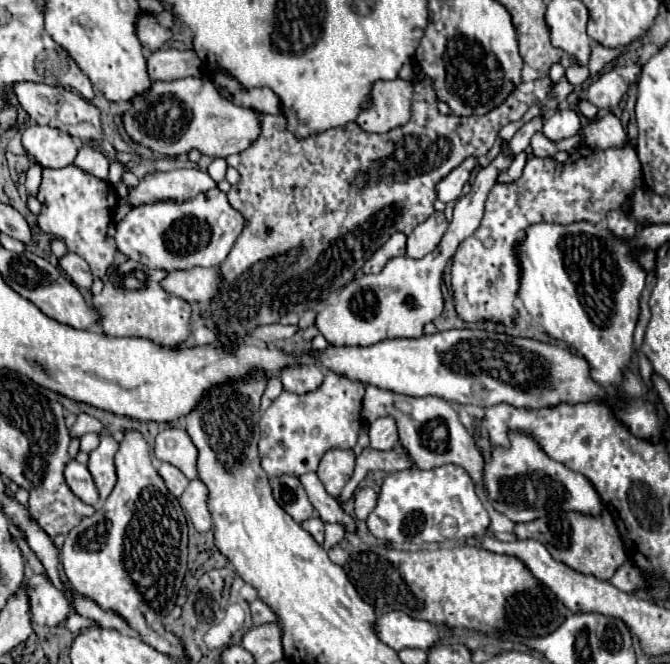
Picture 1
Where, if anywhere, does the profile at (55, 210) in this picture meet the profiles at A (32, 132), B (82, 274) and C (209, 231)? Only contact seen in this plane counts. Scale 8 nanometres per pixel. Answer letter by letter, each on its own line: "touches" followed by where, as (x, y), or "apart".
A: touches (57, 168)
B: touches (84, 261)
C: touches (115, 244)

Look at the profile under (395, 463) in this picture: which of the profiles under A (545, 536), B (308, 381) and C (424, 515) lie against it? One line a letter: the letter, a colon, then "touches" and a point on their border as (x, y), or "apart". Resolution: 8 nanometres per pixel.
A: apart
B: apart
C: touches (399, 470)

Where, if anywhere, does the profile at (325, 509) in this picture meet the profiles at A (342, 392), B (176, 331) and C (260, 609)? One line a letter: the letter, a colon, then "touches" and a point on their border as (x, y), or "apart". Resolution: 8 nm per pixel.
A: touches (306, 473)
B: apart
C: apart

